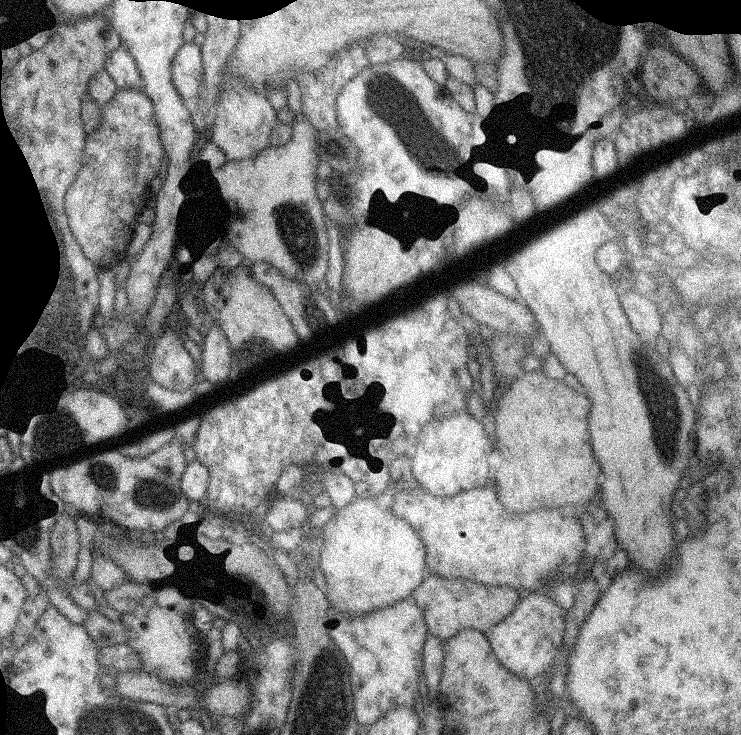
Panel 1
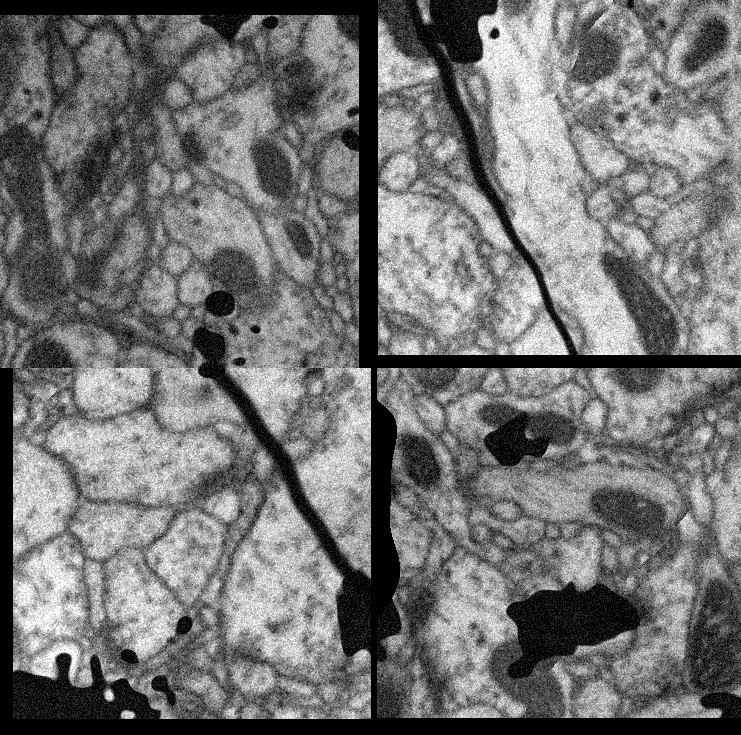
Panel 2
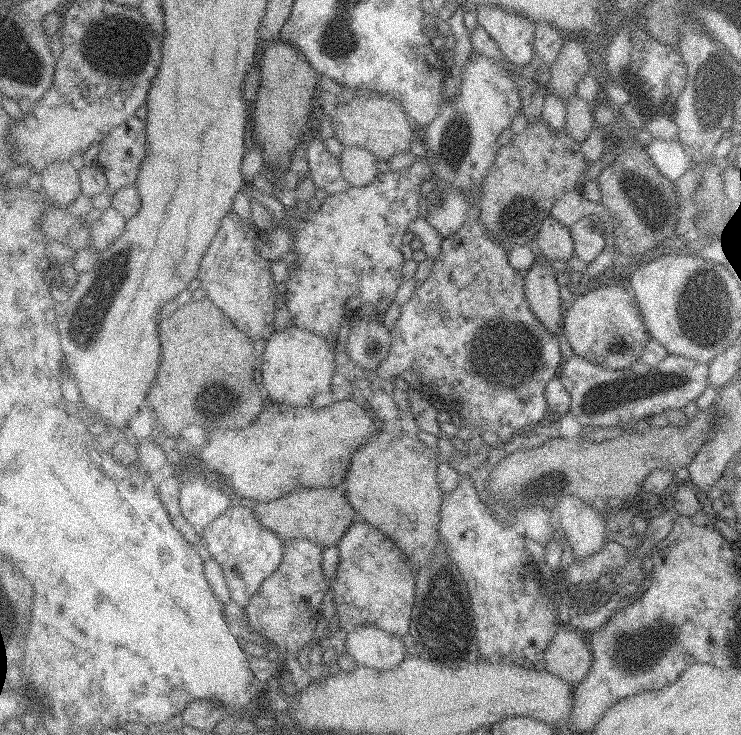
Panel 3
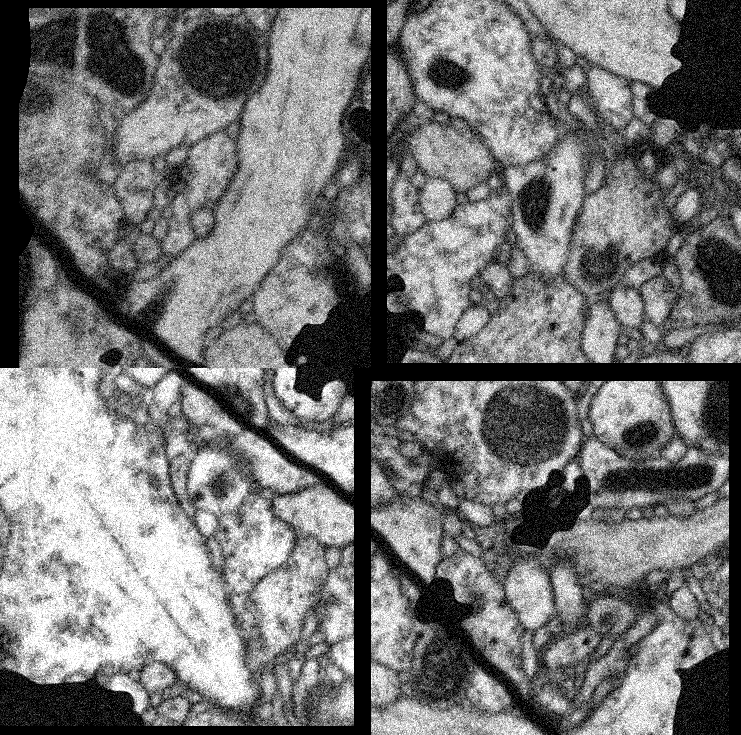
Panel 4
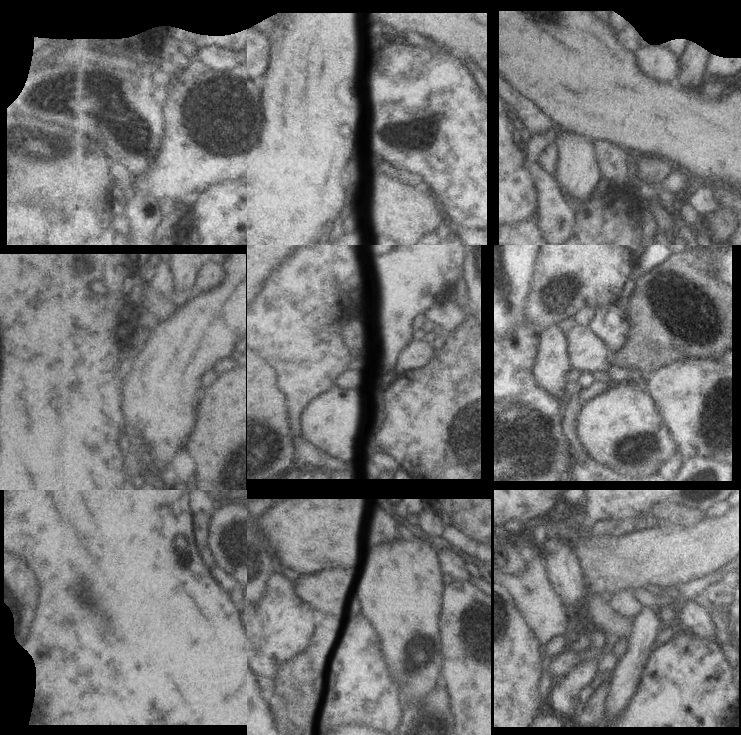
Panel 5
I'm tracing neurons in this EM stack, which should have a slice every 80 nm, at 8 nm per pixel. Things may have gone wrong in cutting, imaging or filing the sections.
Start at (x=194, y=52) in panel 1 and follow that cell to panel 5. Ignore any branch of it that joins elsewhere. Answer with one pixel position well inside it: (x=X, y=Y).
(x=662, y=64)

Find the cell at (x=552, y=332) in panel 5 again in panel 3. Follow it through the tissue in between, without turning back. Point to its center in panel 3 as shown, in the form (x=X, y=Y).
(x=542, y=288)

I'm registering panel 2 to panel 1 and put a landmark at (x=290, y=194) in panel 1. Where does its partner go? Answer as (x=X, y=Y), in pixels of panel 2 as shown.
(x=259, y=120)

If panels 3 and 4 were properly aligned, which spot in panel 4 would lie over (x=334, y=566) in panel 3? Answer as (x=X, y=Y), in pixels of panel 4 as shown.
(x=339, y=569)

